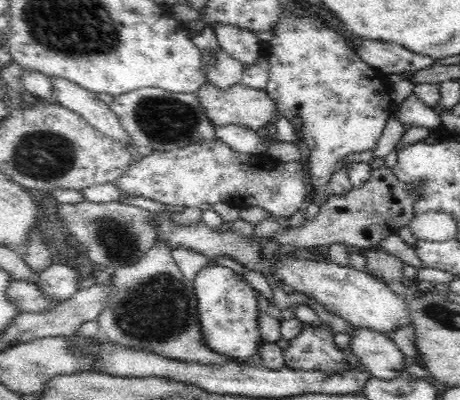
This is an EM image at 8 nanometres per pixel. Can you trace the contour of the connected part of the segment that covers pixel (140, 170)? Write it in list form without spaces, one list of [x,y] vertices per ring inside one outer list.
[[[218,138],[207,143],[196,143],[186,148],[176,148],[168,152],[154,151],[150,156],[140,160],[132,160],[127,173],[115,180],[120,190],[125,190],[133,196],[143,196],[154,202],[168,204],[168,206],[199,207],[201,203],[216,204],[225,202],[238,210],[249,206],[259,206],[270,212],[275,218],[290,218],[306,206],[306,182],[304,182],[302,162],[281,162],[266,155],[241,154]]]

